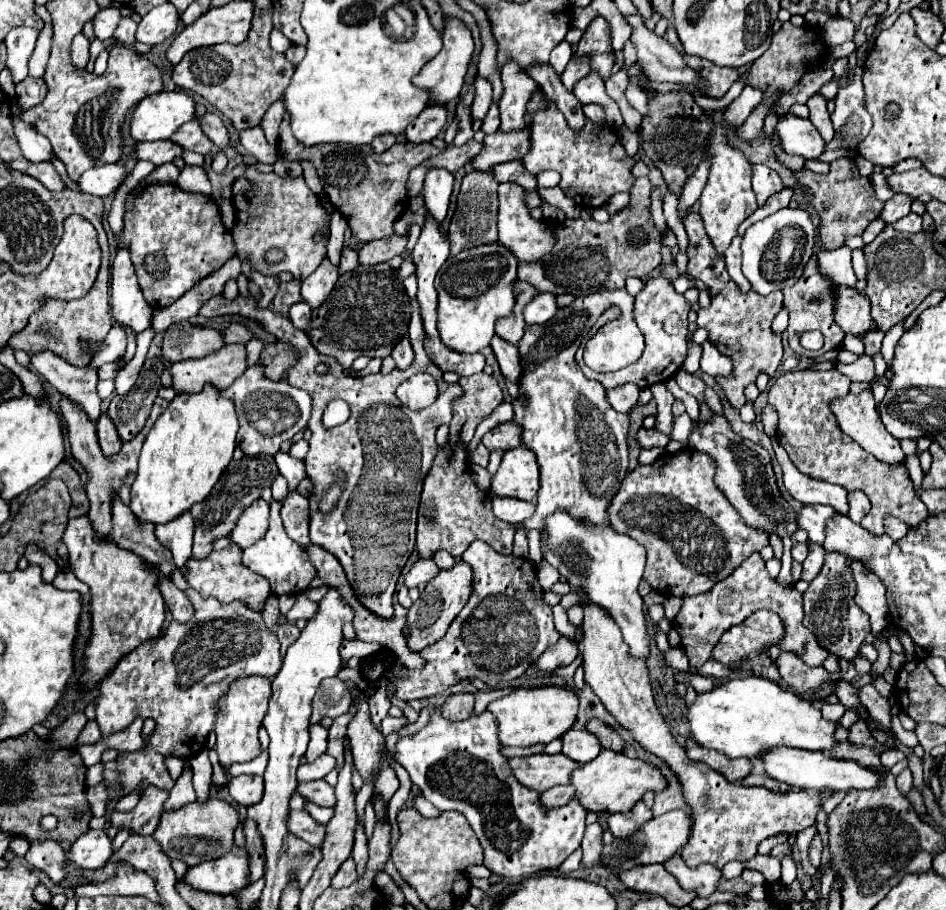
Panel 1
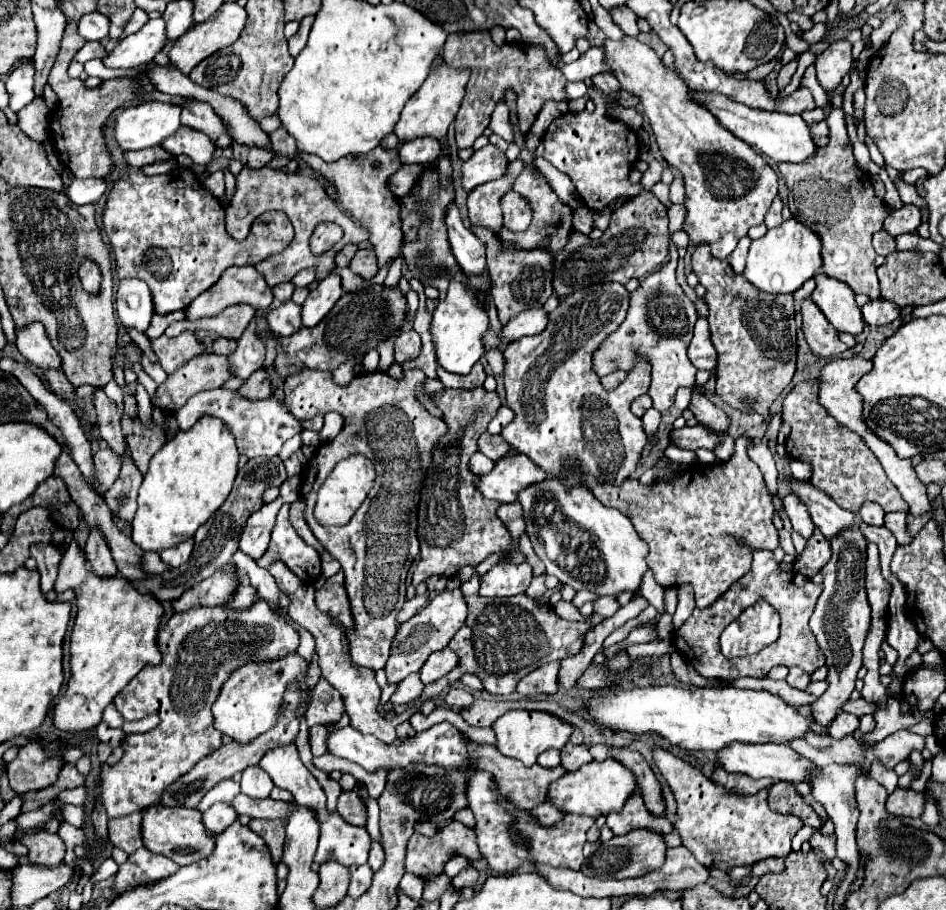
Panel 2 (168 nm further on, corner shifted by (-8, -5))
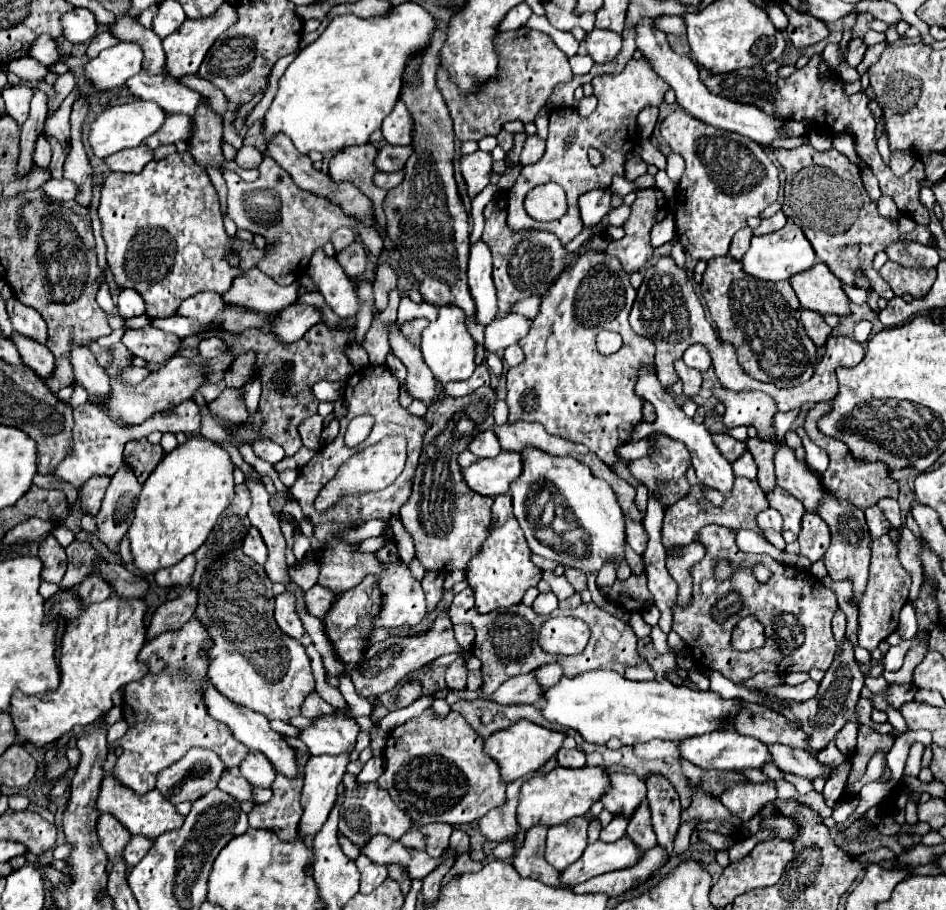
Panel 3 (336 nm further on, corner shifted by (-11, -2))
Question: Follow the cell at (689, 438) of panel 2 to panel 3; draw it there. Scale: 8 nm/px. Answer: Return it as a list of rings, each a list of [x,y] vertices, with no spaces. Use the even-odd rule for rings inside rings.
[[[713,434],[713,442],[717,444],[717,448],[721,450],[721,454],[723,454],[729,462],[735,462],[741,454],[747,452],[745,442],[739,442],[739,440],[735,440],[735,438],[729,438],[727,434]]]

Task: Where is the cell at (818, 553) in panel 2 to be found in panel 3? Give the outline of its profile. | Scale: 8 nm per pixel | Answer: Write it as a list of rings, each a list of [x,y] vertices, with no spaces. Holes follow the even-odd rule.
[[[805,512],[801,520],[801,532],[799,532],[801,556],[809,558],[811,562],[821,560],[829,548],[829,538],[831,538],[829,526],[819,518],[819,514]]]

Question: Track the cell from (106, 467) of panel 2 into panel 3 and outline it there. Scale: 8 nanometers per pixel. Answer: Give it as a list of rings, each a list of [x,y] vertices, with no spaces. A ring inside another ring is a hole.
[[[91,478],[83,484],[81,498],[79,498],[81,500],[81,514],[97,516],[97,512],[101,508],[101,500],[107,490],[107,482],[109,482],[109,478]]]

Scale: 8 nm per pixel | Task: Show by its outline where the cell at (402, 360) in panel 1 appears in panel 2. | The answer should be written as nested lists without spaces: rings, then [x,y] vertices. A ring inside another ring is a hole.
[[[404,329],[400,337],[396,337],[396,363],[412,361],[420,355],[420,335],[414,329]]]

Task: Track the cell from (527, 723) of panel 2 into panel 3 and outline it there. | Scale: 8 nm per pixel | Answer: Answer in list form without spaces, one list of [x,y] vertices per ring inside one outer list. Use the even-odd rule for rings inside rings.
[[[519,720],[511,728],[505,728],[505,730],[499,730],[495,734],[491,734],[485,740],[483,752],[497,762],[499,772],[501,772],[501,780],[505,784],[511,784],[517,778],[539,770],[549,758],[553,758],[557,754],[563,740],[565,740],[565,734],[561,734],[561,732],[551,732],[551,730],[547,730],[543,726],[537,726],[529,720]]]

